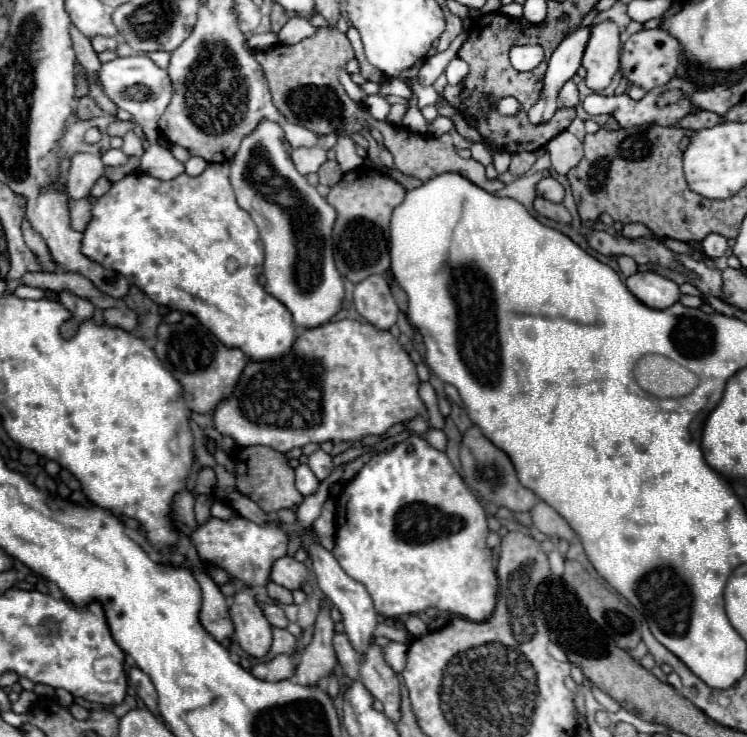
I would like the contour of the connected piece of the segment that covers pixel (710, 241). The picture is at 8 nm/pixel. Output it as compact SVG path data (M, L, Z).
M712 233L712 235L708 235L708 237L702 241L702 247L704 247L704 253L706 253L708 257L716 259L716 257L722 257L722 255L726 253L728 241L726 241L722 235Z

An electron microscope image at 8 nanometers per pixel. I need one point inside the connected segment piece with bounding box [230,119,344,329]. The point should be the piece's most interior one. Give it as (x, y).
(295, 223)

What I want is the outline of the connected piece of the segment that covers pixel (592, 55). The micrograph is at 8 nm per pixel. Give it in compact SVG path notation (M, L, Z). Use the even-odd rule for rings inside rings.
M610 21L592 25L592 35L582 59L582 67L588 71L584 79L586 85L594 93L606 89L618 71L618 61L620 61L618 27Z

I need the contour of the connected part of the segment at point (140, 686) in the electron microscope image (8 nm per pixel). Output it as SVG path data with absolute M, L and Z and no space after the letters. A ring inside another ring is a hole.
M132 667L132 669L128 671L128 685L134 687L136 695L146 703L146 707L148 707L154 715L158 715L158 703L156 703L158 697L156 697L156 689L154 689L150 677L148 677L144 671L140 671L138 667Z

